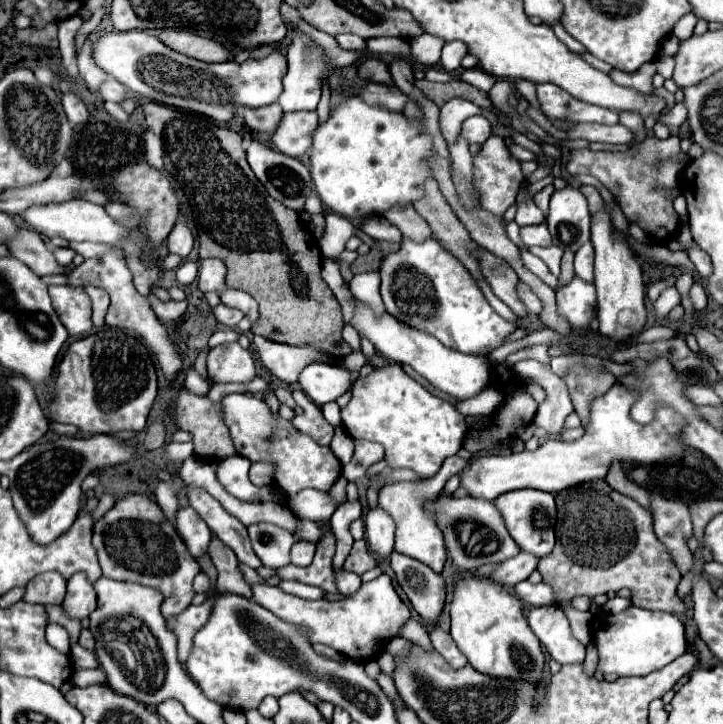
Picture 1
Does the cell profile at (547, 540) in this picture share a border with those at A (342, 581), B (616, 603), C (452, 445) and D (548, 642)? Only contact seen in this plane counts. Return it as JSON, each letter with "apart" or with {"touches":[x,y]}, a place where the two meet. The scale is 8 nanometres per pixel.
{"A":"apart","B":"apart","C":"apart","D":"apart"}

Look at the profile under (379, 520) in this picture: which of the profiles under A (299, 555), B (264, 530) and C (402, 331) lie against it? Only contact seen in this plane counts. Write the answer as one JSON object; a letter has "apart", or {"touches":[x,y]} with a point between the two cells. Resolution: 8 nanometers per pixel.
{"A":"apart","B":"apart","C":"apart"}

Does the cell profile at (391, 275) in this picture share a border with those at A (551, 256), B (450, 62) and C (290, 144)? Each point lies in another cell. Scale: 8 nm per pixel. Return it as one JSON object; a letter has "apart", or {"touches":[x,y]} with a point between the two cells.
{"A":"apart","B":"apart","C":"apart"}

